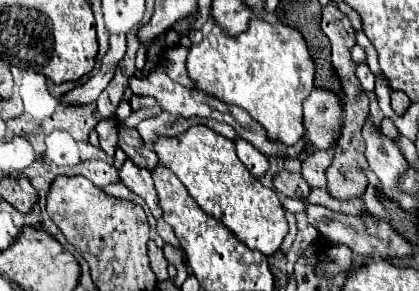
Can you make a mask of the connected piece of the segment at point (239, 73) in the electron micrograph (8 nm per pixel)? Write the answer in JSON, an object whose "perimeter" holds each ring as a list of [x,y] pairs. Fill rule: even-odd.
{"perimeter":[[[252,17],[248,31],[236,37],[214,27],[212,37],[204,37],[198,45],[192,45],[186,71],[194,89],[226,105],[246,109],[266,129],[270,141],[290,147],[302,137],[302,103],[314,89],[314,63],[298,31],[280,23],[270,25],[258,17]]]}

